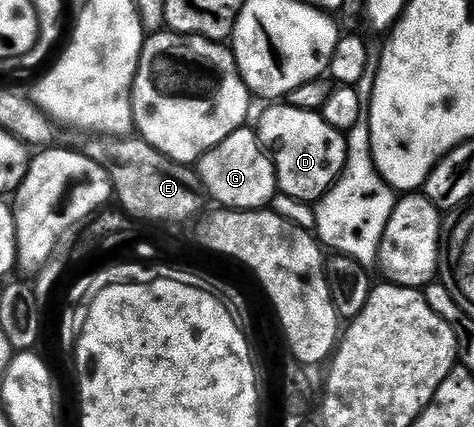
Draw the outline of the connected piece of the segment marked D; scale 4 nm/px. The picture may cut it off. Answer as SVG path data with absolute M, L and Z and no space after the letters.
M271 102L259 116L259 140L275 164L278 191L291 200L314 205L333 187L347 161L347 137L318 112L295 104Z

